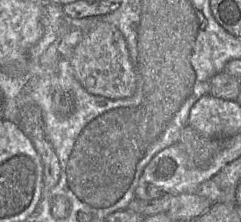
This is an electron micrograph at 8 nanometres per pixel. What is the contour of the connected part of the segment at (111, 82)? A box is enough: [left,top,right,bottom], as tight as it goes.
[70,22,137,99]

